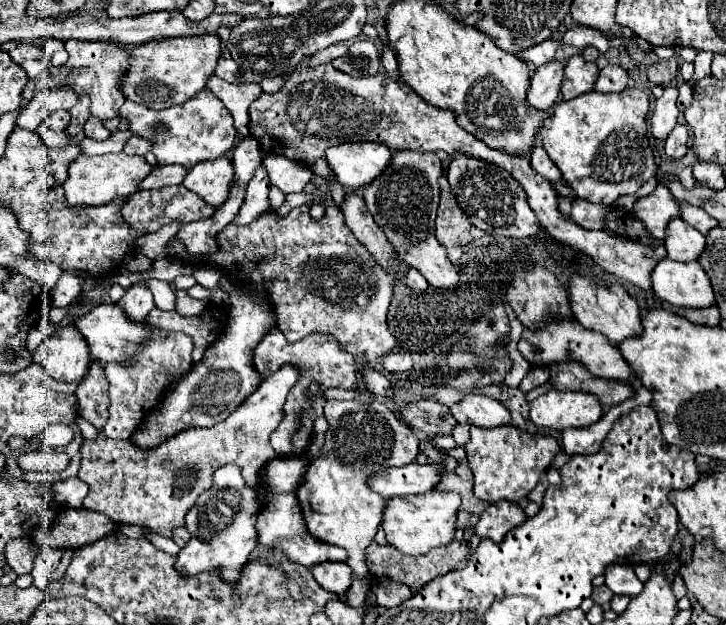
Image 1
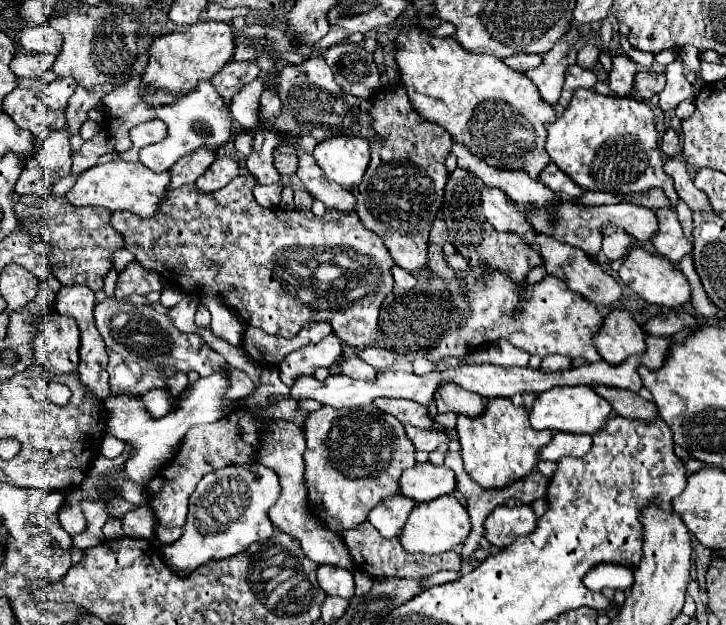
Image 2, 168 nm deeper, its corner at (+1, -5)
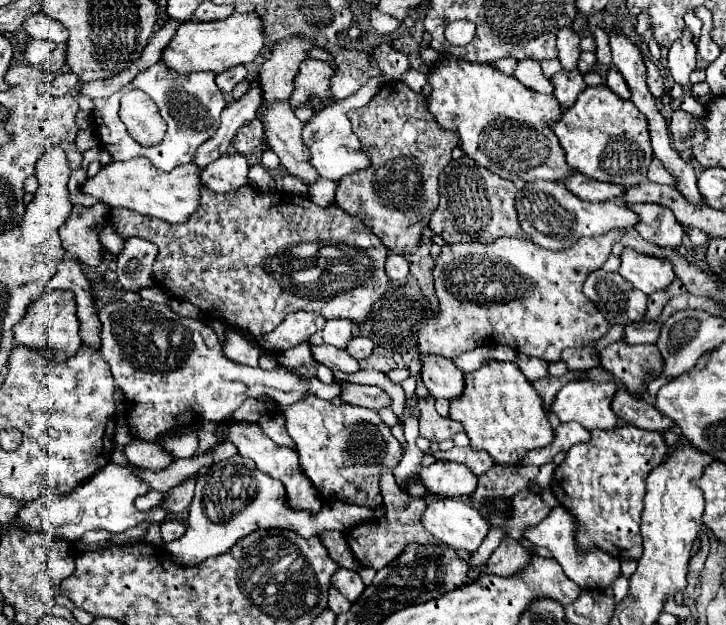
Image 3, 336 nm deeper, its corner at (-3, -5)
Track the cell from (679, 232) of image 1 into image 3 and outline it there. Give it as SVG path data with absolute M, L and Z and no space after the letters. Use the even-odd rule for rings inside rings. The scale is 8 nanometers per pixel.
M630 204L630 208L642 220L642 224L636 226L636 230L644 240L658 244L660 248L672 250L678 250L682 246L684 228L670 208L660 204Z

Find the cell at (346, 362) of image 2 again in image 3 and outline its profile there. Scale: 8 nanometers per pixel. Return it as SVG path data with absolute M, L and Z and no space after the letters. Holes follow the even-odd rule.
M322 344L320 348L312 348L312 354L318 362L322 362L324 366L332 368L332 370L340 370L344 374L352 374L360 370L358 360L354 360L346 350L340 352L338 348L328 348L326 344Z

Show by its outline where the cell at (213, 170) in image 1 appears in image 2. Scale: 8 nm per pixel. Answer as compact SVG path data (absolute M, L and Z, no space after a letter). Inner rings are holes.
M216 158L212 166L196 180L196 186L202 192L214 192L224 188L230 180L234 180L238 172L238 162L234 162L232 158Z

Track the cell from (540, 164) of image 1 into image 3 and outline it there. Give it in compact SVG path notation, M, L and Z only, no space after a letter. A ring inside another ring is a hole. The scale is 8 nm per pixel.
M580 172L570 174L566 180L562 180L562 184L578 198L590 200L590 202L618 198L624 192L624 188L616 188L614 184L596 184L596 180L588 180L586 176L580 176Z

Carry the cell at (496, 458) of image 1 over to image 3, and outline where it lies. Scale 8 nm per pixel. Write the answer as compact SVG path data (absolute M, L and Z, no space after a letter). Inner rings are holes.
M488 362L476 372L466 374L464 396L460 396L460 400L450 402L450 418L464 426L464 432L470 438L470 446L474 450L488 452L494 464L504 468L518 466L524 460L526 452L540 448L544 444L552 444L554 440L554 430L542 408L542 398L538 396L534 386L526 380L526 376L520 372L520 368L514 362Z

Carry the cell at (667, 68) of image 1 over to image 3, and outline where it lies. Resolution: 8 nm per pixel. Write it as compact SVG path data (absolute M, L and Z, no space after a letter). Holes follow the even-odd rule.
M646 58L646 68L648 68L648 88L654 98L660 98L664 94L664 78L658 70L658 66Z

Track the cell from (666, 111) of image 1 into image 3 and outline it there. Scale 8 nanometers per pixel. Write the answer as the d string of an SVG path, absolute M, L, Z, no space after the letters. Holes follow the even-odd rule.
M688 28L684 30L684 36L670 46L668 68L674 82L680 86L690 84L690 74L696 68L696 46L692 44L692 32Z

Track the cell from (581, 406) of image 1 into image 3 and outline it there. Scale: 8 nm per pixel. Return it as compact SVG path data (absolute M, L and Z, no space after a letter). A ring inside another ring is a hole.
M568 382L556 394L550 412L560 422L578 422L586 430L612 430L616 426L616 414L610 408L614 392L614 384Z

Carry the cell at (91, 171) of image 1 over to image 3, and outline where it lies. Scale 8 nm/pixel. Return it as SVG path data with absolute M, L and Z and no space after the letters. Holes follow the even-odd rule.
M132 158L128 162L106 164L94 178L88 178L82 186L84 194L98 198L110 208L128 208L146 216L166 220L170 224L188 220L198 208L198 190L200 190L200 172L196 164L184 164L172 172L156 168L148 158Z

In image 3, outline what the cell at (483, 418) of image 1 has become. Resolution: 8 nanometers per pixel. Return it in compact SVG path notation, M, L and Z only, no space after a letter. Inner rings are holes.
M424 356L422 380L434 398L454 400L464 392L464 372L460 372L448 358Z

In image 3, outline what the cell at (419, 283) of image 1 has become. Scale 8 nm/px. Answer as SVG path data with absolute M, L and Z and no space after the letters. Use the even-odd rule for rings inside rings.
M388 254L388 260L386 260L386 270L388 270L388 276L390 280L396 280L396 282L404 282L410 274L408 270L408 260L404 256L396 256L396 254Z

